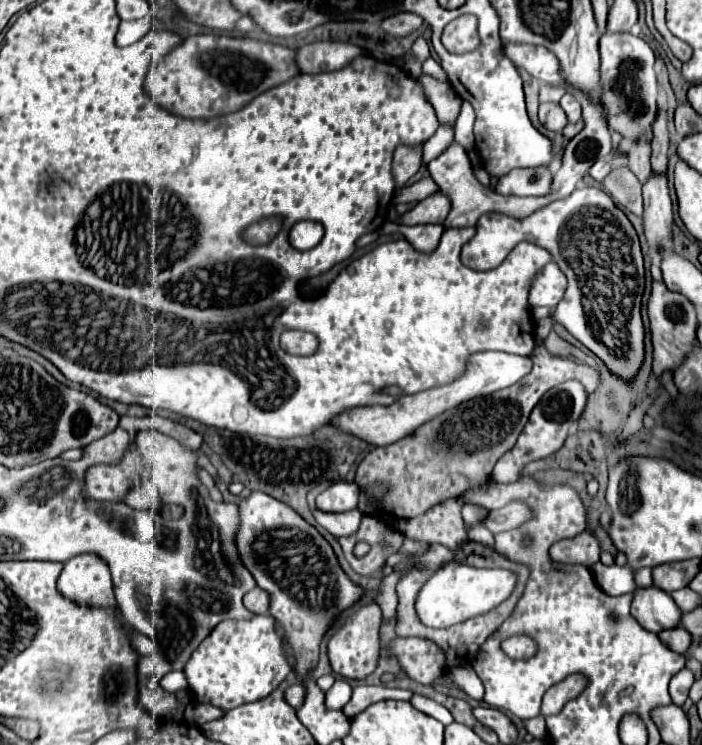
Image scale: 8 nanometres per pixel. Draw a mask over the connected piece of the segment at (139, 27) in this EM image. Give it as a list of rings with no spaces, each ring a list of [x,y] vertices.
[[[150,16],[136,20],[136,22],[122,22],[118,28],[118,34],[116,34],[116,44],[128,46],[128,44],[138,42],[150,30],[150,22],[152,22]]]

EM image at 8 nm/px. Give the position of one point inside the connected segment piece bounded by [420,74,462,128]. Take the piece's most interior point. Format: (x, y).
(447, 104)

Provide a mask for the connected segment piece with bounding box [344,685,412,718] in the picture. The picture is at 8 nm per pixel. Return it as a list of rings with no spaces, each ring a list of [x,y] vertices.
[[[358,685],[354,688],[352,700],[344,706],[344,714],[348,718],[360,714],[366,710],[370,704],[380,702],[380,700],[410,700],[412,692],[410,690],[400,690],[400,688],[388,688],[383,685]]]

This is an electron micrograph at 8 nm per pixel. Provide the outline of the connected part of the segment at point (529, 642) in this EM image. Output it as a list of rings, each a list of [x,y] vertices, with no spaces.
[[[512,636],[512,638],[506,638],[502,642],[502,650],[510,656],[510,658],[530,658],[534,652],[536,652],[536,644],[532,638],[528,636]]]

